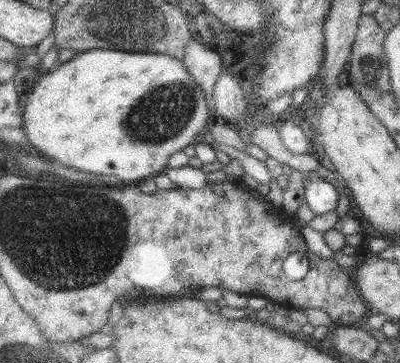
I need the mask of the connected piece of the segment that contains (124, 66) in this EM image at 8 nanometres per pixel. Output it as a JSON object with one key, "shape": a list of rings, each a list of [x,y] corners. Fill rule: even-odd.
{"shape":[[[103,48],[78,52],[74,58],[54,67],[51,72],[41,76],[33,90],[26,94],[25,106],[22,127],[27,132],[32,145],[37,147],[38,154],[45,159],[47,157],[53,159],[60,169],[74,168],[76,171],[87,172],[89,175],[114,175],[120,179],[121,184],[140,184],[148,178],[154,178],[156,175],[164,173],[168,168],[170,155],[185,149],[189,144],[194,144],[201,131],[207,126],[209,116],[214,111],[213,102],[209,102],[209,99],[205,97],[205,92],[195,84],[195,80],[187,72],[183,60],[175,59],[173,56],[164,53],[137,53]]]}

